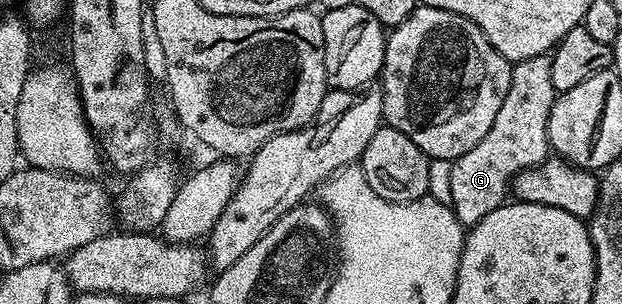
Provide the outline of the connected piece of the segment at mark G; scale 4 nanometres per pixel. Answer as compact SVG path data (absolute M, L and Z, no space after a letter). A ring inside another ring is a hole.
M539 55L533 59L512 64L510 89L506 93L506 101L502 101L502 109L498 109L498 117L494 117L494 125L490 125L490 133L486 133L486 137L482 137L482 141L478 141L478 145L474 145L470 153L451 160L450 197L452 201L450 206L465 229L471 229L484 217L504 206L509 198L513 179L523 171L539 167L545 159L549 158L548 122L550 109L558 94L554 89L554 80L550 78L551 64L552 60L548 55Z

